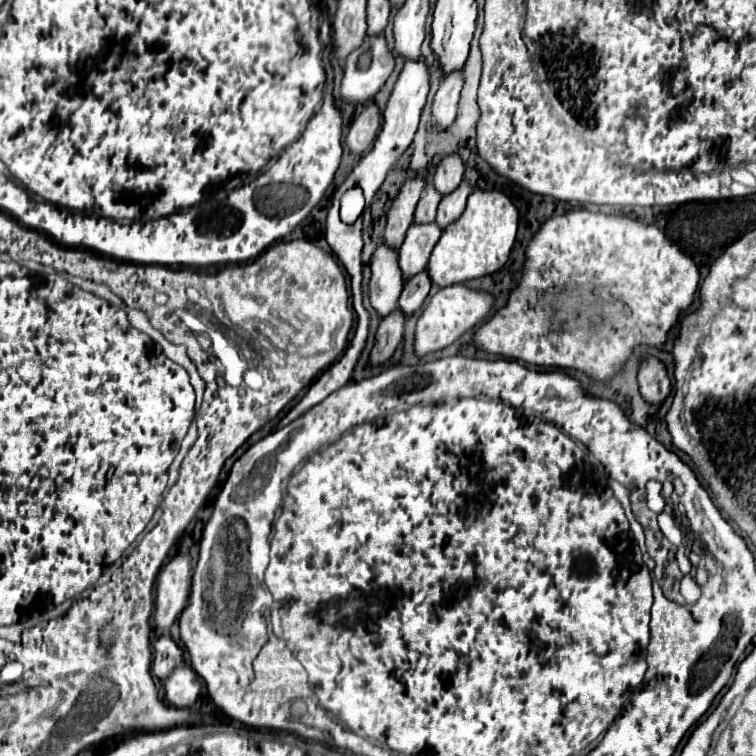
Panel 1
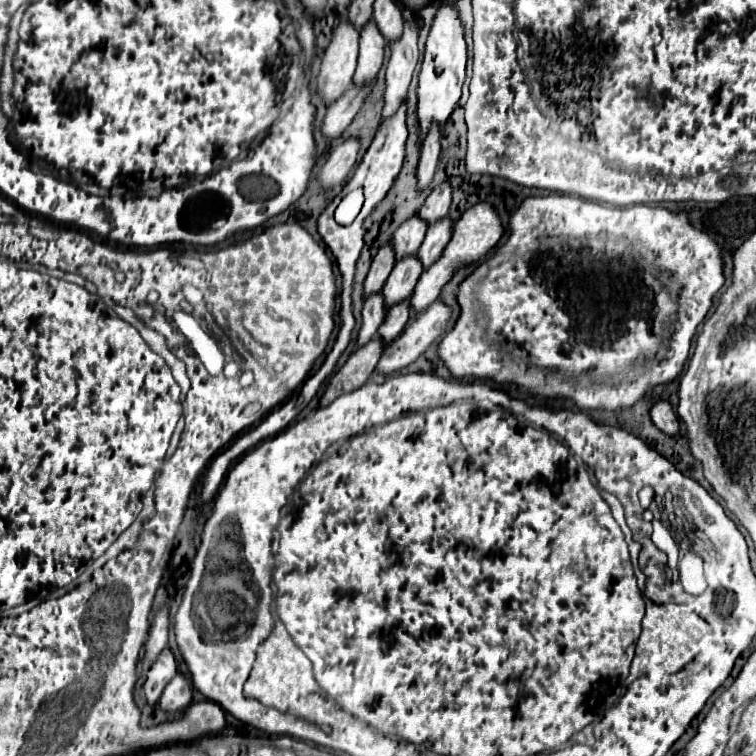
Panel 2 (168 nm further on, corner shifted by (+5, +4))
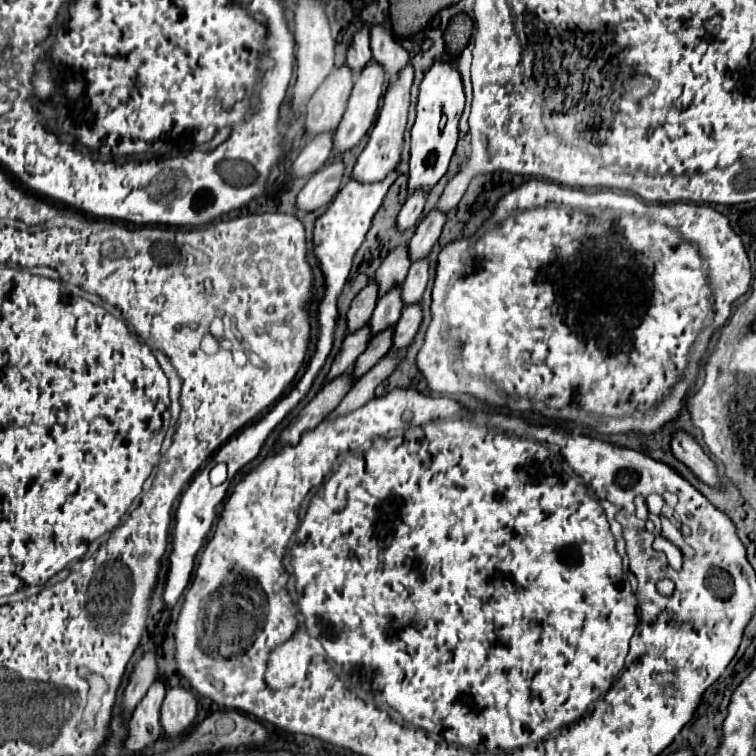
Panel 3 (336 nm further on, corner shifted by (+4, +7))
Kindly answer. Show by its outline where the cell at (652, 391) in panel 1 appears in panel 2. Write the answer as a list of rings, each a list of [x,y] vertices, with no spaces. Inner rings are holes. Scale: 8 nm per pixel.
[[[657,399],[657,401],[653,401],[649,413],[651,413],[653,423],[655,423],[663,433],[667,433],[667,435],[675,435],[675,433],[677,433],[677,429],[679,429],[679,421],[677,421],[675,413],[671,411],[669,401],[665,401],[665,399]]]

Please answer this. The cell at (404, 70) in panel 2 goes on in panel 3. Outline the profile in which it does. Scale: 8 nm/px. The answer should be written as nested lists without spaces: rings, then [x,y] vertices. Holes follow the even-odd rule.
[[[408,64],[406,70],[402,70],[398,82],[390,84],[382,98],[382,110],[378,114],[378,120],[368,136],[368,144],[362,150],[362,154],[358,156],[350,180],[370,180],[370,182],[378,182],[382,178],[386,178],[392,170],[396,170],[398,162],[400,162],[400,154],[402,154],[402,142],[404,142],[404,130],[406,130],[406,122],[408,122],[408,106],[410,106],[410,86],[412,86],[412,78],[414,78],[414,70]]]

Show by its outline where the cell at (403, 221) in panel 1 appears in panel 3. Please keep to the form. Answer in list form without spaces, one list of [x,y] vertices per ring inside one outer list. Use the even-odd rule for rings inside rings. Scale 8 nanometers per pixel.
[[[370,282],[364,290],[360,290],[360,294],[352,300],[352,306],[348,310],[348,328],[346,334],[354,334],[356,330],[364,328],[370,322],[370,316],[374,312],[374,306],[378,302],[378,290],[376,284]]]

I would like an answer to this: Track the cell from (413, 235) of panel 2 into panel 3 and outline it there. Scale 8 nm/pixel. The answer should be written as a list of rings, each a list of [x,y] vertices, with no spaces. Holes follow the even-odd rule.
[[[406,246],[394,248],[386,260],[382,262],[382,266],[378,268],[374,280],[378,284],[378,296],[384,296],[388,290],[400,286],[408,274],[410,268],[410,260],[408,260],[408,250]]]

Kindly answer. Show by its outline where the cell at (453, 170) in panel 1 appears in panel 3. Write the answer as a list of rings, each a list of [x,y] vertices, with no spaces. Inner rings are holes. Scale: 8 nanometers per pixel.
[[[432,210],[432,212],[418,224],[412,240],[408,242],[408,256],[410,256],[412,262],[424,260],[424,258],[430,254],[434,242],[440,238],[440,232],[442,232],[444,222],[446,222],[446,216],[444,216],[442,212],[438,212],[438,210]]]

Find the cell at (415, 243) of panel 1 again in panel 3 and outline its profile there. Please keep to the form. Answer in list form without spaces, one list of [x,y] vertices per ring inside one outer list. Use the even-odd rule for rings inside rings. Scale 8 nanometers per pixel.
[[[392,288],[386,296],[382,296],[376,304],[376,310],[370,318],[370,338],[392,328],[402,312],[402,300],[400,300],[400,288]]]

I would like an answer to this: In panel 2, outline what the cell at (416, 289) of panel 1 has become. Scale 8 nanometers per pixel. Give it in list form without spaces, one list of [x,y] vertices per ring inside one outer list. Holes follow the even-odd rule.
[[[409,299],[401,301],[401,305],[393,305],[393,309],[387,309],[387,317],[385,317],[383,325],[379,327],[379,335],[383,337],[385,343],[399,337],[399,333],[403,331],[409,315],[411,315],[409,313]]]

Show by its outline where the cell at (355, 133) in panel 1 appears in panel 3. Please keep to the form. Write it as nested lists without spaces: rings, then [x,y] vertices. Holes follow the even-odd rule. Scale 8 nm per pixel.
[[[334,160],[316,174],[312,174],[296,196],[296,208],[302,212],[314,212],[328,206],[340,190],[342,172],[344,172],[344,162]]]

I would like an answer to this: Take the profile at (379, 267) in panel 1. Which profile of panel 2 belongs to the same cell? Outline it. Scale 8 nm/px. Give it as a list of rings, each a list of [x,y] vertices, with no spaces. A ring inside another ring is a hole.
[[[373,293],[373,297],[365,297],[365,305],[363,305],[363,327],[359,331],[359,339],[357,345],[367,343],[369,339],[373,339],[377,335],[379,325],[385,319],[385,299],[381,297],[381,293]]]

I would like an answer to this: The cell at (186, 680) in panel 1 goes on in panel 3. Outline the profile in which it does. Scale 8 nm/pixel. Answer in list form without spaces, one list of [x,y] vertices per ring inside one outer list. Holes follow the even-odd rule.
[[[176,686],[176,688],[168,688],[166,698],[162,702],[162,716],[160,716],[160,724],[162,730],[168,738],[176,738],[180,734],[184,734],[194,718],[196,718],[196,698],[192,696],[192,692]]]

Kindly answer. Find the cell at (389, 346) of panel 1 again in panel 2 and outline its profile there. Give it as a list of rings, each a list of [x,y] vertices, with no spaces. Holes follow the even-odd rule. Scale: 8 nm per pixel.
[[[373,337],[369,343],[361,345],[349,359],[347,363],[339,369],[339,373],[335,373],[325,389],[325,395],[321,399],[321,405],[329,405],[335,397],[349,393],[353,389],[359,389],[361,385],[365,385],[365,381],[369,381],[371,373],[375,371],[381,355],[383,355],[385,343],[381,341],[381,337]]]

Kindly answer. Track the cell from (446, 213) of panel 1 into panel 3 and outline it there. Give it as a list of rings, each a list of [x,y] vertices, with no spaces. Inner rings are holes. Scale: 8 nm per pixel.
[[[418,260],[410,266],[410,272],[402,284],[402,304],[412,306],[420,302],[426,282],[428,282],[428,260]]]

